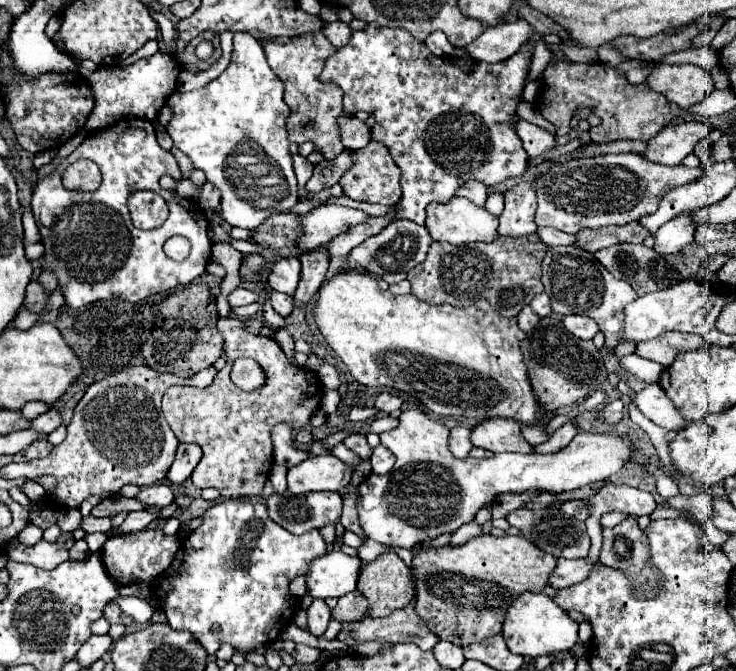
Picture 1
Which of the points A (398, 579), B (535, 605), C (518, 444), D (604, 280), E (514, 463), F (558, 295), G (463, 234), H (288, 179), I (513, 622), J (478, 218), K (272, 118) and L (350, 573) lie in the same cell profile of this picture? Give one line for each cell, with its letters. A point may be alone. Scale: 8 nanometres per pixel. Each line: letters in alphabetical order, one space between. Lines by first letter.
A
B I
C
D F
E
G J
H K
L

